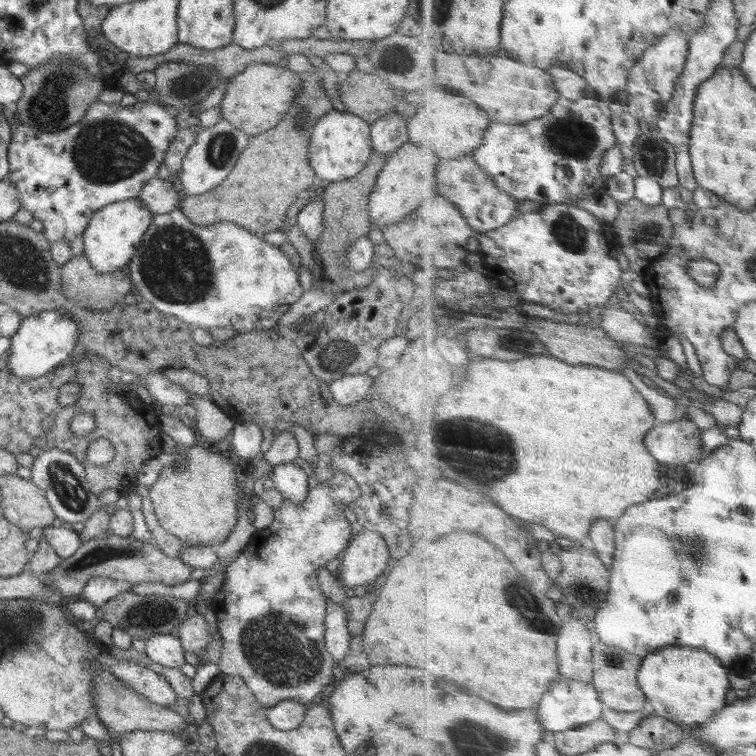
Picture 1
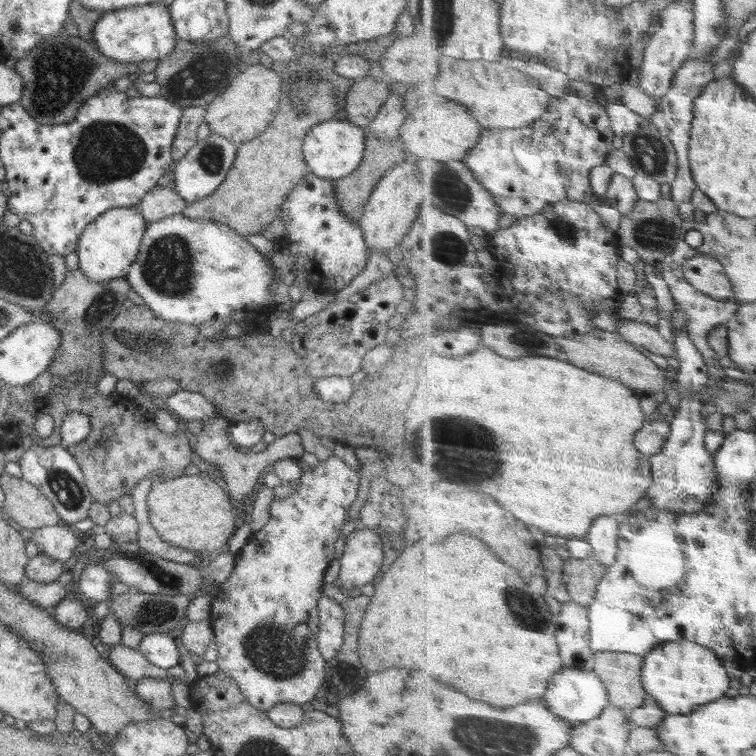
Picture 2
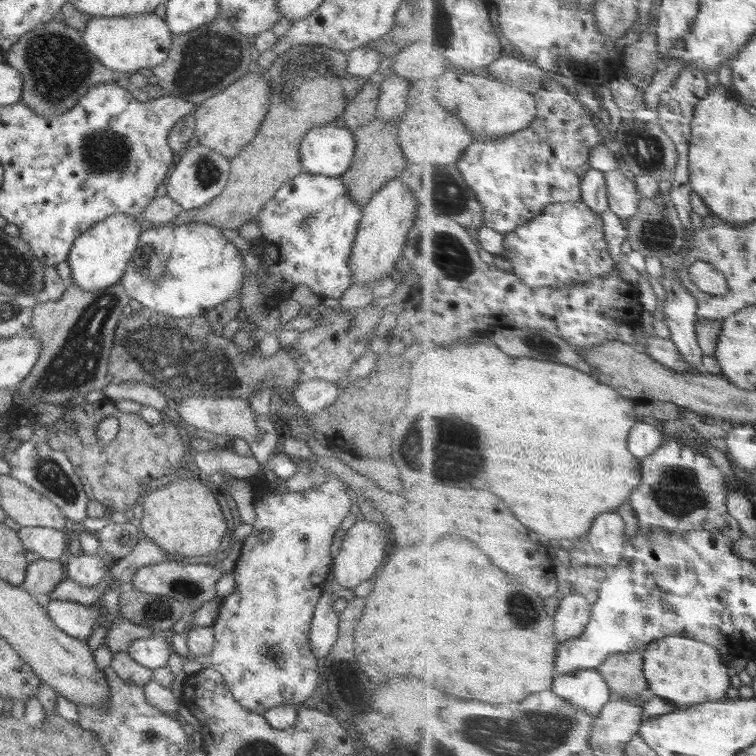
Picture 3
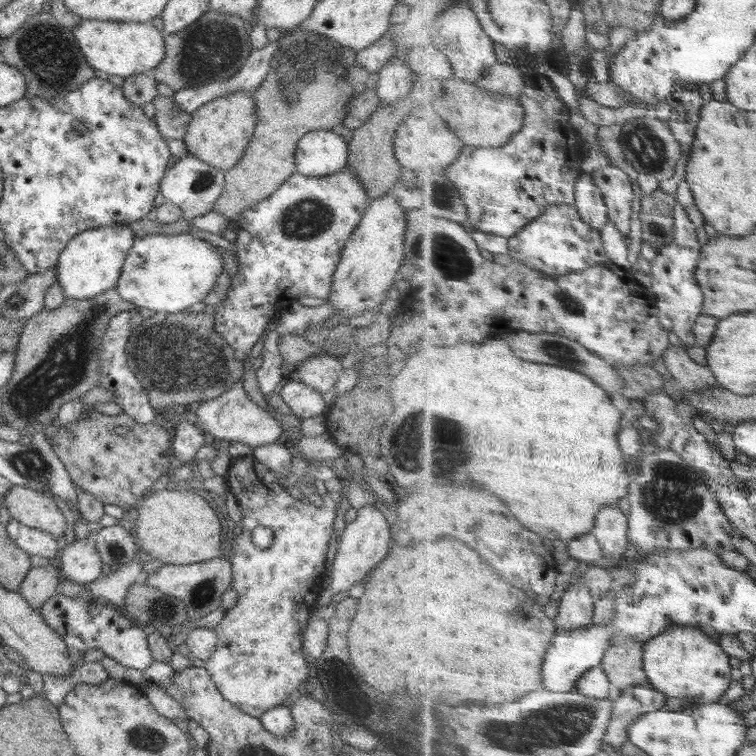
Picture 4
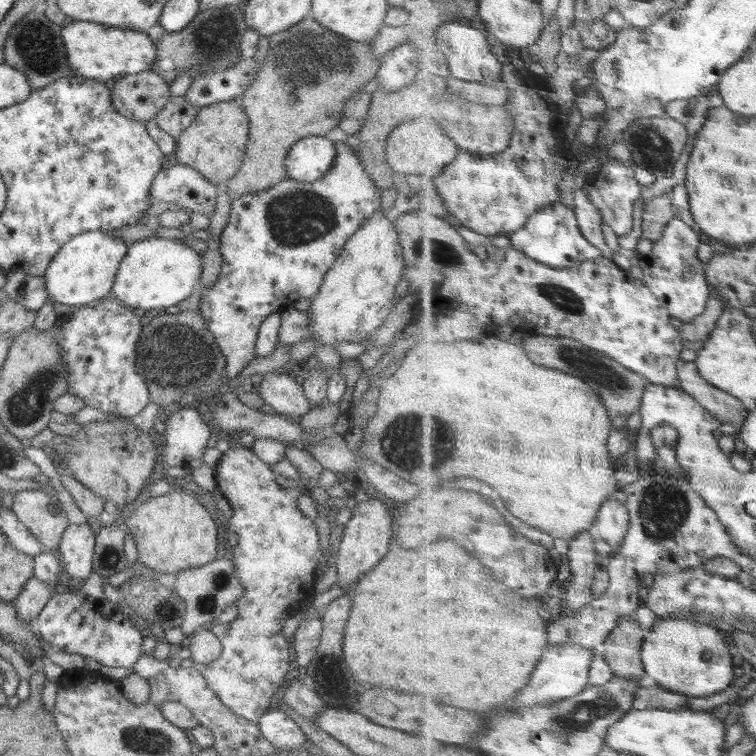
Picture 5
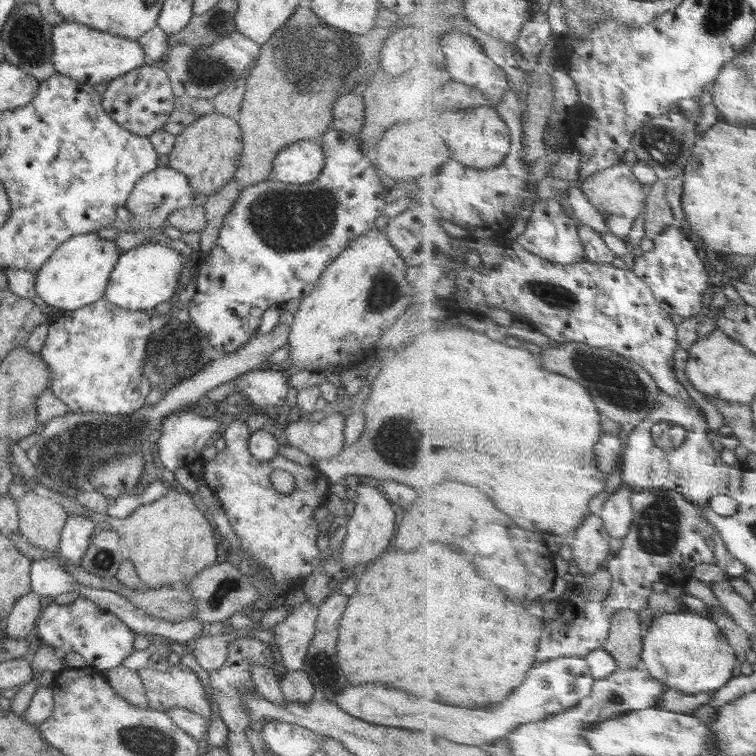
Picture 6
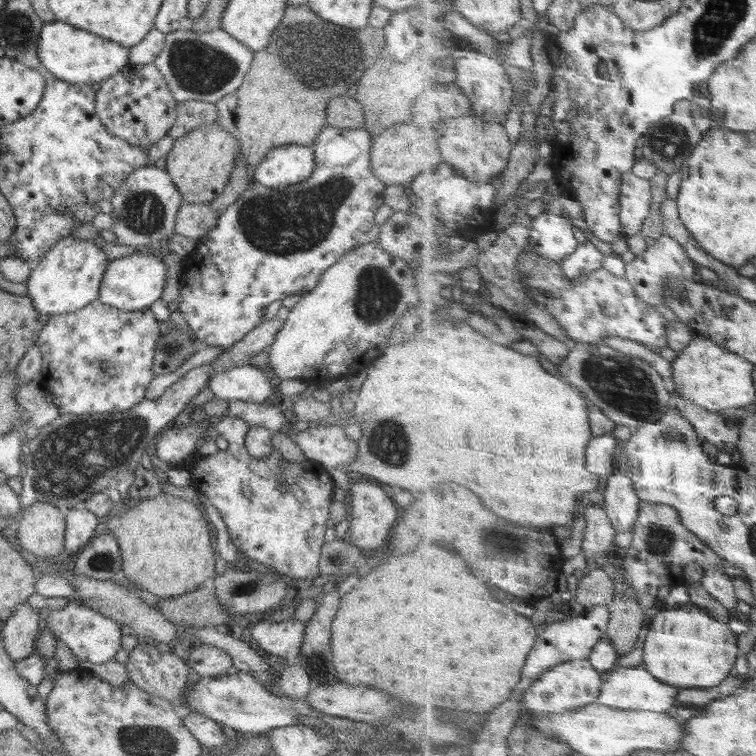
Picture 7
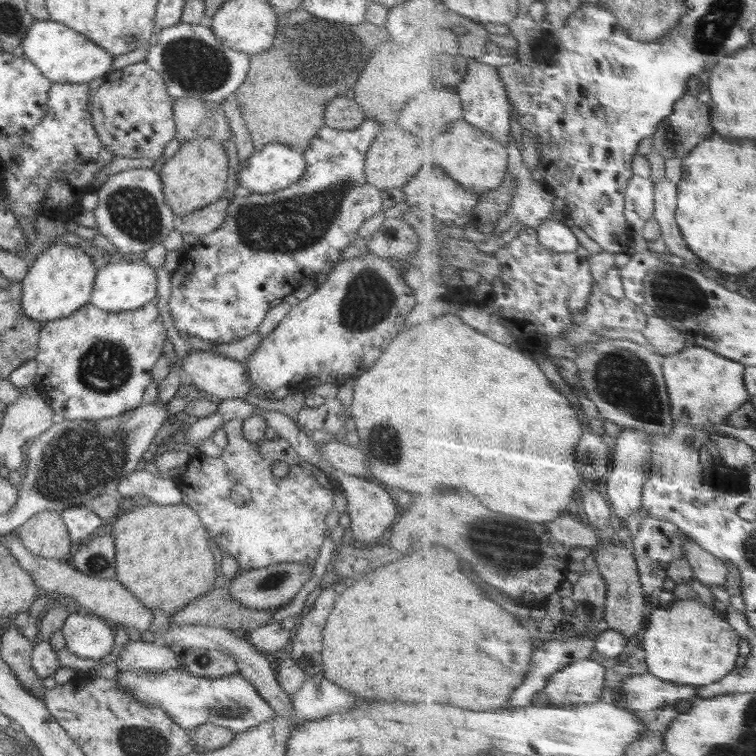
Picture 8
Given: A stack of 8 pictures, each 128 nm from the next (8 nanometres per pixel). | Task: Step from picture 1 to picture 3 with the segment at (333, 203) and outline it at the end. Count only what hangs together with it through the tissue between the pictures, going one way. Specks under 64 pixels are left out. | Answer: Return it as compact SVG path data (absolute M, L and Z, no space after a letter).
M376 120L370 126L357 128L355 134L355 159L350 168L340 176L349 195L354 202L362 208L372 198L372 195L380 190L392 179L398 179L407 168L409 162L405 158L403 150L397 141L396 122L384 125L384 122Z

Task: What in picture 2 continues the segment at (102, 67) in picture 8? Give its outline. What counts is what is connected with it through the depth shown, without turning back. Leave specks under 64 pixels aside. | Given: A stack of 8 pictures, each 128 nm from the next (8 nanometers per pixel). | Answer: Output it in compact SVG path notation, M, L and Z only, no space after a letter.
M161 1L144 6L124 7L104 14L93 29L98 51L116 63L140 63L164 59L172 53L178 40L169 7Z

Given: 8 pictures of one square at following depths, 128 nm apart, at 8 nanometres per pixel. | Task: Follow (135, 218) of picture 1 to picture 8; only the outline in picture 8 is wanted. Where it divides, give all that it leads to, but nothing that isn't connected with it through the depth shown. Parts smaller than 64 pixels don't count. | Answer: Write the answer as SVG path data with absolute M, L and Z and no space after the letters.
M68 244L49 246L30 263L26 276L20 282L24 315L45 324L76 313L91 299L97 270L98 265L85 254L82 247Z

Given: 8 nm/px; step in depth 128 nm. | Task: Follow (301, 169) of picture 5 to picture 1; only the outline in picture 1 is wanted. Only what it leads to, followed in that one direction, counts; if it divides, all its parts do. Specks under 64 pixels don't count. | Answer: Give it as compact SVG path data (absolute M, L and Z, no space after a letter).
M333 109L313 124L309 142L309 164L321 182L336 182L359 174L372 154L370 123L355 114Z

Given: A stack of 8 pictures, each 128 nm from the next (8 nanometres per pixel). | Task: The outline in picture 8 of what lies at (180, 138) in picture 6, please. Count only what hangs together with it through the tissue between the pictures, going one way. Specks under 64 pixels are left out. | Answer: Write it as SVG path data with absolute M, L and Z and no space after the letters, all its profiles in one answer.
M211 138L189 140L168 158L159 174L165 202L171 206L177 219L224 198L228 163L224 146Z

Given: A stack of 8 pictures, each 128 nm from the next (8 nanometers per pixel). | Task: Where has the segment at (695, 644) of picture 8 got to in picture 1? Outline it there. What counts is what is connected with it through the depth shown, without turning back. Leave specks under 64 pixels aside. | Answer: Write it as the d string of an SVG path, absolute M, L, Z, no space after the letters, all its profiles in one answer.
M670 646L656 651L644 659L639 681L648 695L650 707L656 714L679 724L684 730L695 729L698 725L707 724L712 717L728 706L728 692L732 688L730 684L731 670L715 654L706 650L698 650L684 646Z

